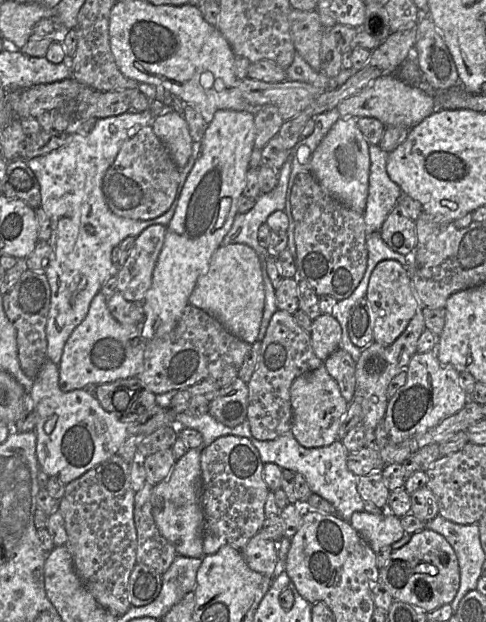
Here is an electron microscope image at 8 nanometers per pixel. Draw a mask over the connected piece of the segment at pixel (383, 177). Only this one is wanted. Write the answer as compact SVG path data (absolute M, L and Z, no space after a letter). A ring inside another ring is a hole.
M379 145L369 146L370 173L369 193L364 212L366 234L380 232L383 222L390 211L397 205L402 193L386 170L389 153Z

